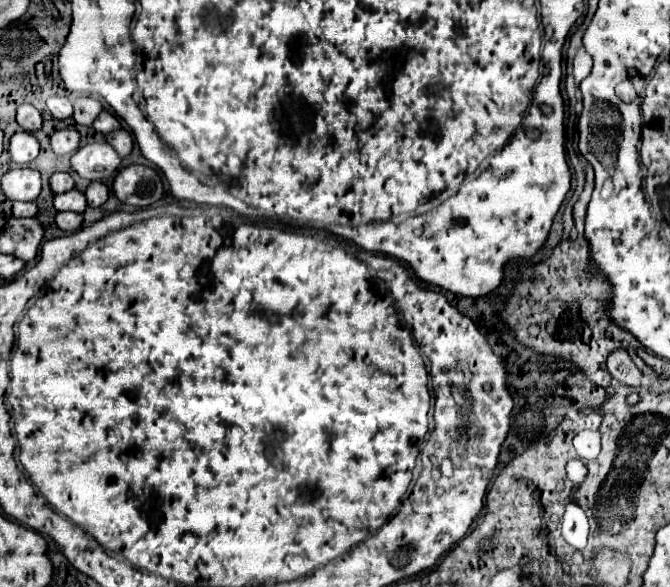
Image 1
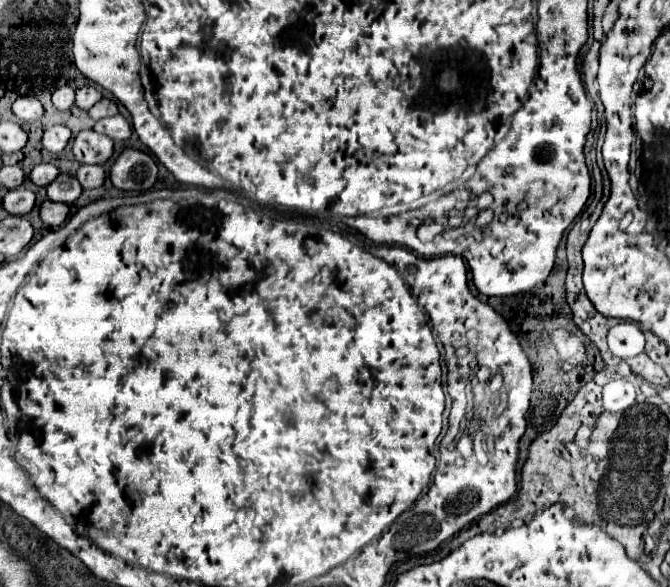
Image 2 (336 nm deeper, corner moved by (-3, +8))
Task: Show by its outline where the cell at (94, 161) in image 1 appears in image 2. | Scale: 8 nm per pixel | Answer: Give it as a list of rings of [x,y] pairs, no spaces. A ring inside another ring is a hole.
[[[82,130],[72,146],[80,164],[106,164],[114,154],[114,142],[96,130]]]

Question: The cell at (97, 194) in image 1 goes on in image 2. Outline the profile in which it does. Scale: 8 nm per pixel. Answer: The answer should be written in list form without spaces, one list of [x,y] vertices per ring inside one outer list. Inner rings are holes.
[[[80,166],[76,172],[82,188],[100,188],[104,184],[104,168],[102,166]]]

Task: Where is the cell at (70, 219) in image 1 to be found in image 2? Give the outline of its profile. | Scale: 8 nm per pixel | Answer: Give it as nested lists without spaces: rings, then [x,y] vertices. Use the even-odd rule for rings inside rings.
[[[44,200],[40,206],[40,218],[48,226],[60,226],[66,220],[68,212],[70,212],[68,204],[60,204],[60,202],[52,202],[52,200]]]

